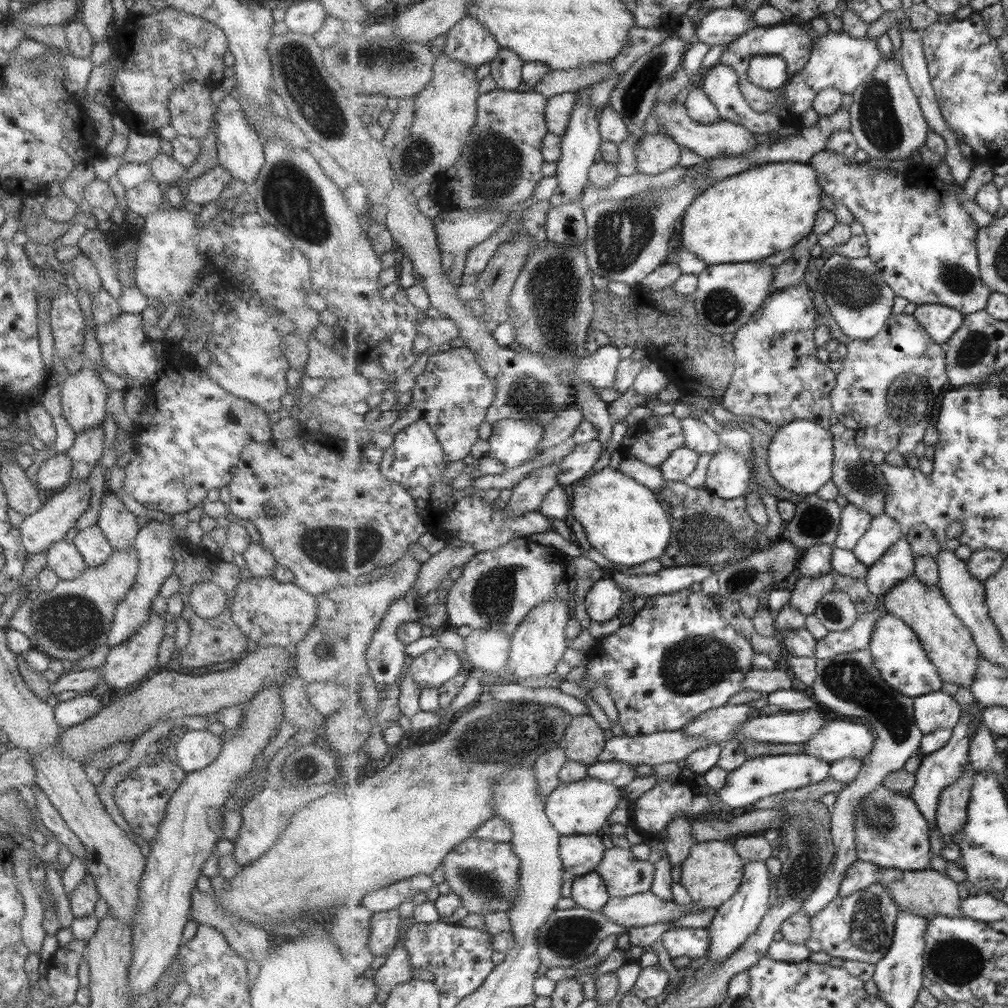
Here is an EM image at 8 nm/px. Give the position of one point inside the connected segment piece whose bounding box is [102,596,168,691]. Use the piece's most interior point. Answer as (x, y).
(126, 663)

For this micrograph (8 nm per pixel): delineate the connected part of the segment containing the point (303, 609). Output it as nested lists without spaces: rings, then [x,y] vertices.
[[[251,577],[247,581],[239,581],[235,586],[235,597],[230,607],[230,617],[235,625],[247,639],[252,640],[259,647],[275,645],[291,648],[296,645],[309,632],[318,614],[318,603],[316,598],[304,592],[299,585],[293,583],[282,583],[271,577]]]

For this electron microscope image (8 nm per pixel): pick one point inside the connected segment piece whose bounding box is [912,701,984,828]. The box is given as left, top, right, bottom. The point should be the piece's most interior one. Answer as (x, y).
(941, 769)

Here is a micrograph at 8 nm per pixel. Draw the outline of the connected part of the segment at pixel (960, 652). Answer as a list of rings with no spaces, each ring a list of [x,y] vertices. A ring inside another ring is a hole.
[[[913,573],[887,592],[882,597],[881,604],[887,613],[895,614],[911,625],[922,640],[929,659],[937,665],[944,682],[949,681],[971,688],[973,679],[977,677],[975,673],[979,669],[982,653],[970,628],[954,613],[941,588],[926,586],[919,579],[919,575]]]

